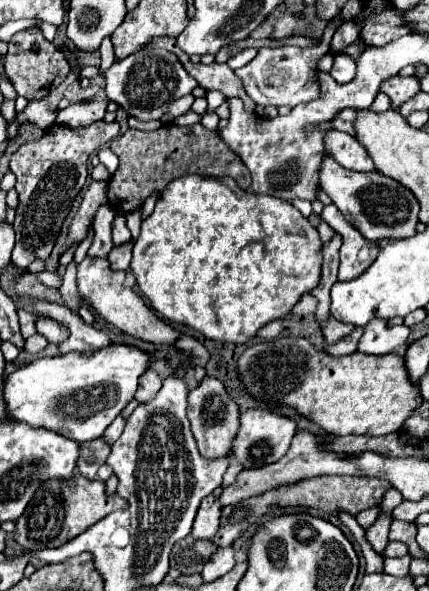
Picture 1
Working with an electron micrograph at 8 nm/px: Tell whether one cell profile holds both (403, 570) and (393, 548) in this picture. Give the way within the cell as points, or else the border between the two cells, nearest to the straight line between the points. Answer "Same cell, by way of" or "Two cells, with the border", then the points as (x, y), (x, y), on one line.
Two cells, with the border (384, 557), (400, 558), (401, 556), (405, 556), (409, 553)

